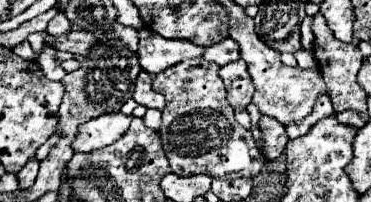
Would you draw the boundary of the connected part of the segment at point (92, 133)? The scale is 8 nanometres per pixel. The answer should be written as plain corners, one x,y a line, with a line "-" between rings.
105,113
99,119
91,119
79,127
77,139
73,141
75,151
89,153
93,149
101,149
105,145
111,145
119,137
125,135
125,131
131,125
131,115
125,113

